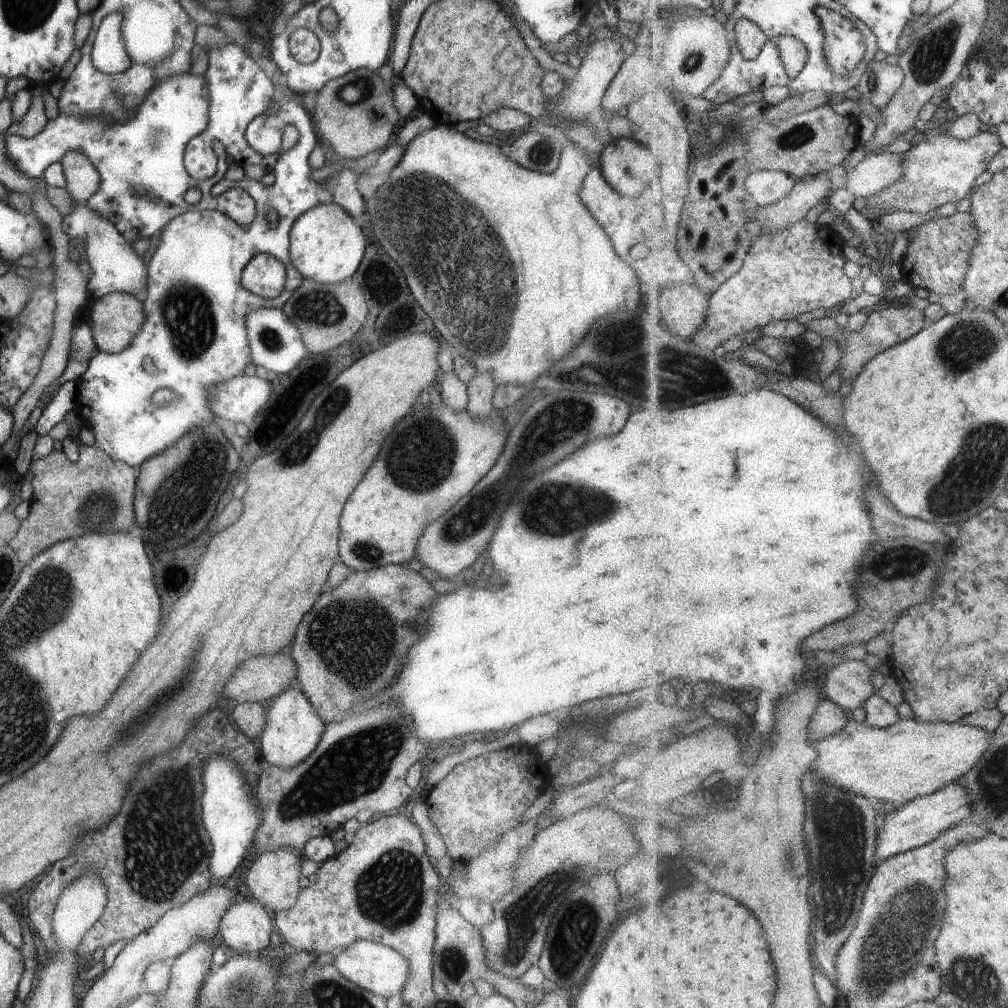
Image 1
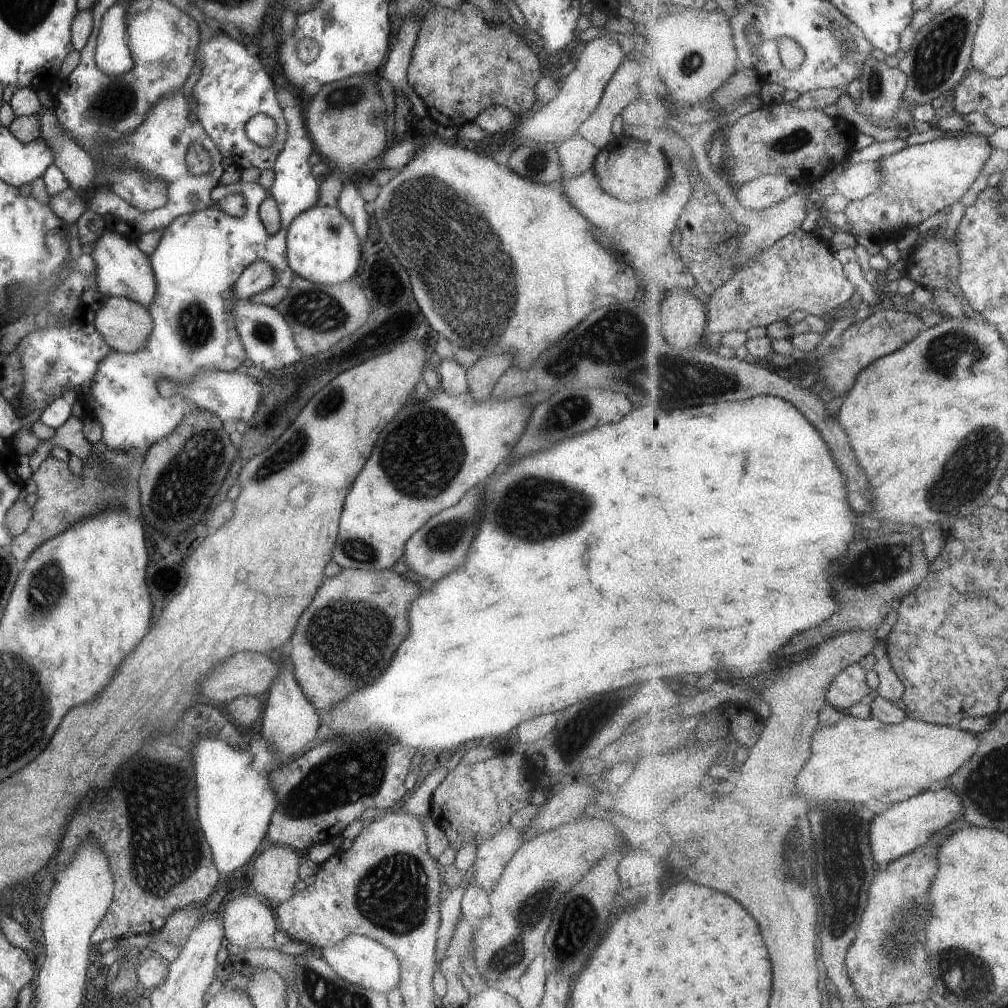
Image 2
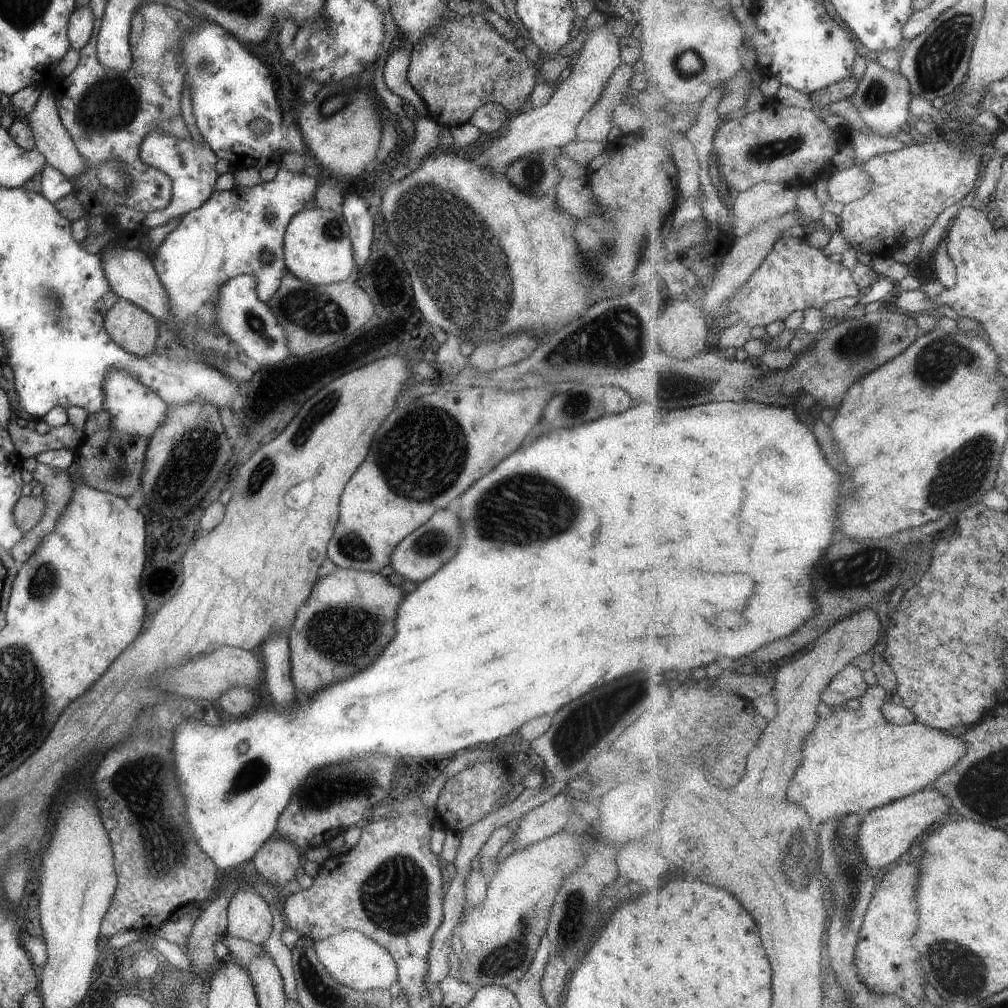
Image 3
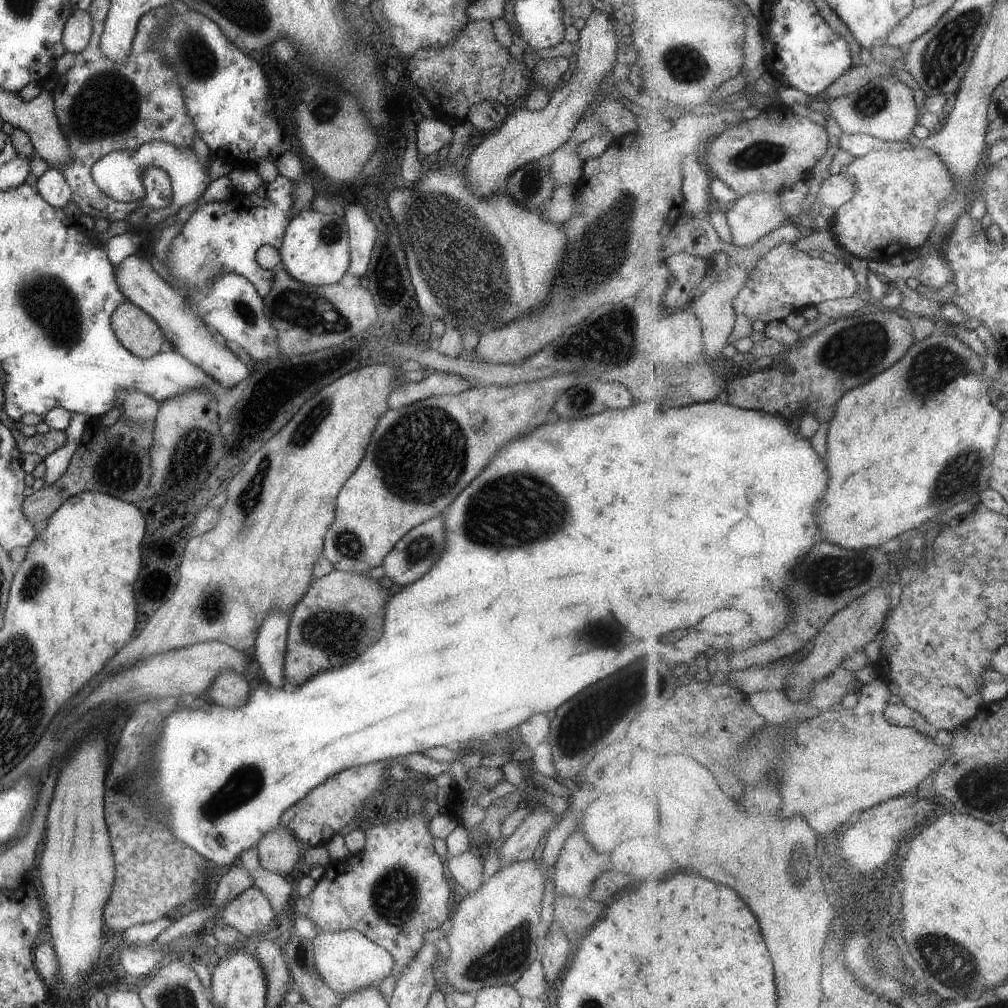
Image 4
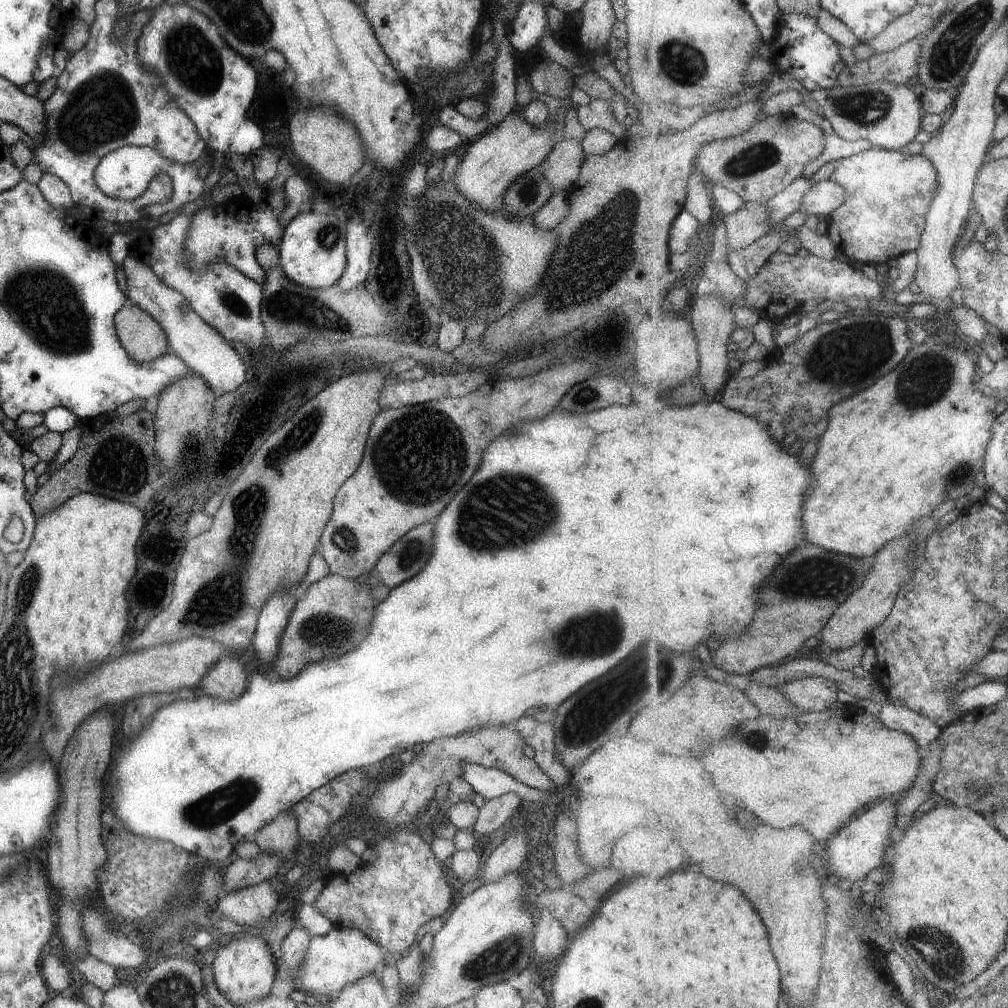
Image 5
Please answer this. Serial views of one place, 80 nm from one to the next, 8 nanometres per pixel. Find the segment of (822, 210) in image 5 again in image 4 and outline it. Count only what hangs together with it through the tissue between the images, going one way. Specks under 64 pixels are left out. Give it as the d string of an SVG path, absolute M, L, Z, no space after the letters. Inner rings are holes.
M841 172L828 177L827 180L822 182L816 194L816 202L820 206L831 208L836 212L839 208L853 200L855 188L857 188L855 182L849 180L849 176Z

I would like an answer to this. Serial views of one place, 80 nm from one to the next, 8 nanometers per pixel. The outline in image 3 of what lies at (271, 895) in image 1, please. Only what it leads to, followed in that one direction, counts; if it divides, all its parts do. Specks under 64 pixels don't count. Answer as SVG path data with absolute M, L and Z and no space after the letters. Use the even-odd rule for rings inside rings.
M283 836L267 838L250 860L256 872L277 886L297 878L295 872L300 864L299 852L295 844Z

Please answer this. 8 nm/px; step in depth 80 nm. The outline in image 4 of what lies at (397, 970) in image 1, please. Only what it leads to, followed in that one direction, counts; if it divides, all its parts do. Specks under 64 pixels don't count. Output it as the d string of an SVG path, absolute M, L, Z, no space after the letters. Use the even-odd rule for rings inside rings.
M354 929L335 933L321 931L312 939L311 945L315 972L331 992L343 995L354 993L365 986L374 986L391 975L394 964L392 955Z

